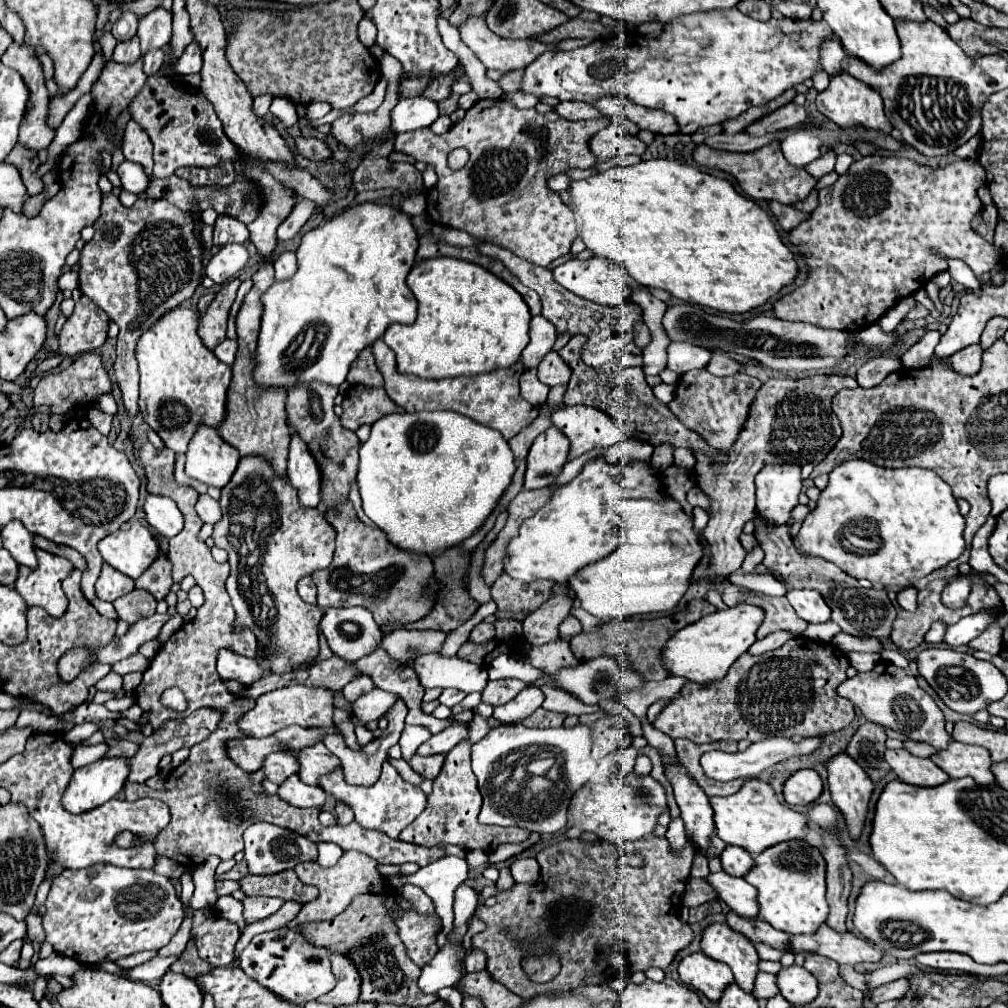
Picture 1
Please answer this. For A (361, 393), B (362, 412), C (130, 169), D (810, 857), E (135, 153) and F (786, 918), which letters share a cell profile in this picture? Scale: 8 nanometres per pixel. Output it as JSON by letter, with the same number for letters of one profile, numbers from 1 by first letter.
{"A":1,"B":1,"C":2,"D":3,"E":4,"F":3}

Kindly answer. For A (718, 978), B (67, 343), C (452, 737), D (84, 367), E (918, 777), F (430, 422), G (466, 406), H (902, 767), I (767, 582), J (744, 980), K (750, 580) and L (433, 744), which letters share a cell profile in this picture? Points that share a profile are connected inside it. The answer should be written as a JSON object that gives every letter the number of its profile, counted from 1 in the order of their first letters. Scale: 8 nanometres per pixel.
{"A":1,"B":2,"C":3,"D":4,"E":5,"F":6,"G":7,"H":5,"I":8,"J":9,"K":8,"L":3}

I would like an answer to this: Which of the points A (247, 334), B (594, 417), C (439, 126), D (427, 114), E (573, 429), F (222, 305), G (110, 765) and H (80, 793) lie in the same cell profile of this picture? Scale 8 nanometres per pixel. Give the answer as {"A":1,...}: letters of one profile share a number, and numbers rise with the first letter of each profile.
{"A":1,"B":2,"C":3,"D":4,"E":2,"F":5,"G":6,"H":6}

